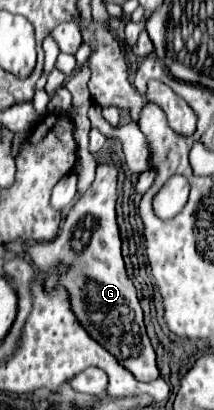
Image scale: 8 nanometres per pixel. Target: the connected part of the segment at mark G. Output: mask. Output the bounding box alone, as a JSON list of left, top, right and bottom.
[31,162,161,380]

